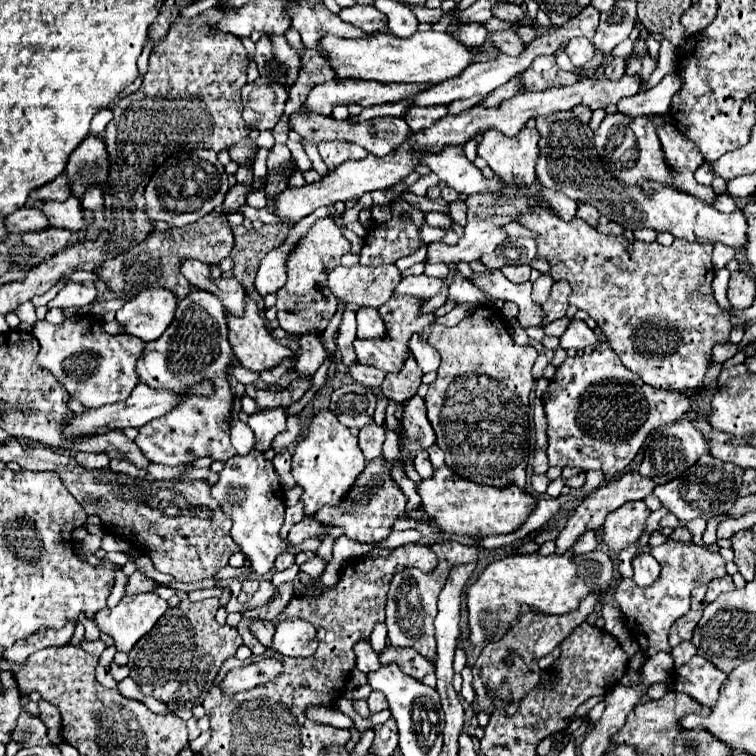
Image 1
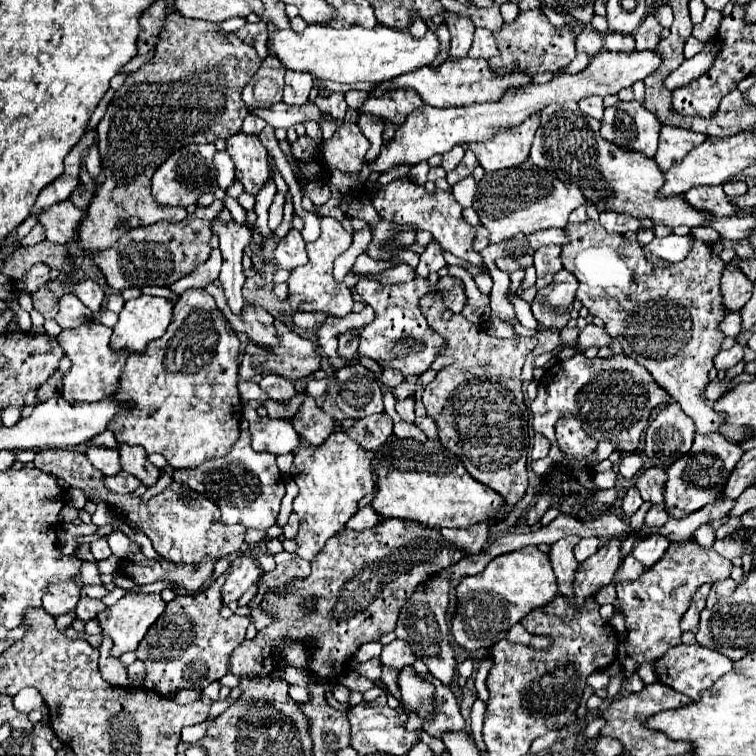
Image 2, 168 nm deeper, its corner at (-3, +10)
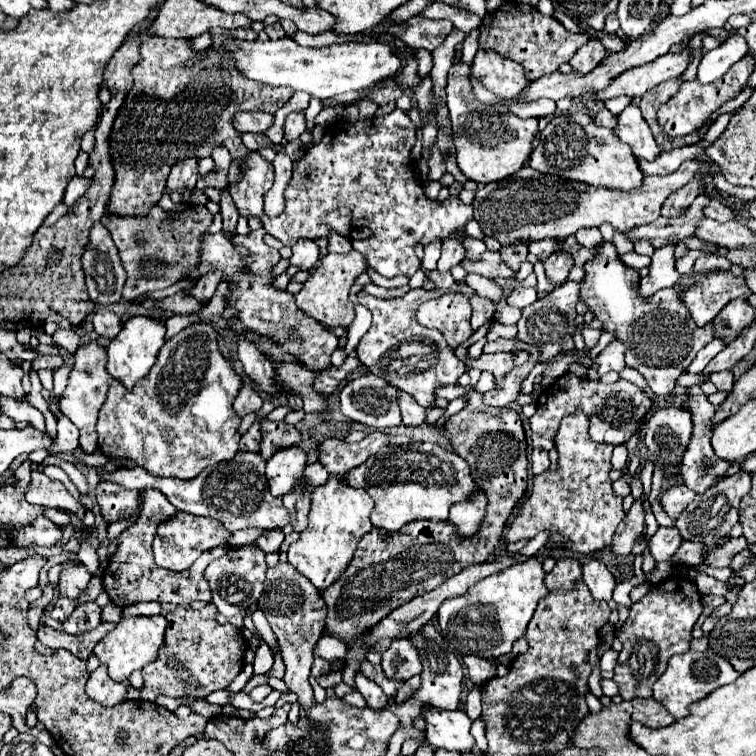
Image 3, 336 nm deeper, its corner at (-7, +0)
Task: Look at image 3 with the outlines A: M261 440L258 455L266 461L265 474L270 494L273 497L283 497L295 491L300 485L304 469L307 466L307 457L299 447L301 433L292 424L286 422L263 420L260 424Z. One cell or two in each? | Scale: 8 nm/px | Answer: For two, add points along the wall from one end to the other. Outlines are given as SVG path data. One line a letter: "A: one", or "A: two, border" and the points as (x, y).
A: two, border (298, 446), (294, 445), (278, 450), (266, 461)

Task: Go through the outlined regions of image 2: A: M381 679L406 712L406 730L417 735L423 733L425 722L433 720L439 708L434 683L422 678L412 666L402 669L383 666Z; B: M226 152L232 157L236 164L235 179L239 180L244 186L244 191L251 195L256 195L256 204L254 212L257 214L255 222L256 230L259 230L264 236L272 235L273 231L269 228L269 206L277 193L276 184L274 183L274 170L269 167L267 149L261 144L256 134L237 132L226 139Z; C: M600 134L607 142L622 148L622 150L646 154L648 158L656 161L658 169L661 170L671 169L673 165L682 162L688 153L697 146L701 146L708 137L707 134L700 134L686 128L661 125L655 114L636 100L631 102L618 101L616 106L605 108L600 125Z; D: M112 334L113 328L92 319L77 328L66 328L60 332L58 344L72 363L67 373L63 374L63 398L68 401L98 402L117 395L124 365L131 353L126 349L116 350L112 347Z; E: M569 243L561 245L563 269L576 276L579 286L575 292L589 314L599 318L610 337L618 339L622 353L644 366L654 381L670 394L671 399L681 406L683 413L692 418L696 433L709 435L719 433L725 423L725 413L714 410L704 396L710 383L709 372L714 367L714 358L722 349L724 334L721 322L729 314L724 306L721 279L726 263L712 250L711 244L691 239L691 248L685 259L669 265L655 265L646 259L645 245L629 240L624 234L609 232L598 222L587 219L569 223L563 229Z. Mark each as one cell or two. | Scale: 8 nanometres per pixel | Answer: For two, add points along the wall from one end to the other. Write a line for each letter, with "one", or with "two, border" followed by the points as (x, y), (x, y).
A: two, border (399, 669), (395, 679), (398, 697)
B: two, border (270, 167), (271, 174), (263, 183), (257, 195)
C: two, border (661, 125), (658, 142), (653, 158)
D: one
E: one

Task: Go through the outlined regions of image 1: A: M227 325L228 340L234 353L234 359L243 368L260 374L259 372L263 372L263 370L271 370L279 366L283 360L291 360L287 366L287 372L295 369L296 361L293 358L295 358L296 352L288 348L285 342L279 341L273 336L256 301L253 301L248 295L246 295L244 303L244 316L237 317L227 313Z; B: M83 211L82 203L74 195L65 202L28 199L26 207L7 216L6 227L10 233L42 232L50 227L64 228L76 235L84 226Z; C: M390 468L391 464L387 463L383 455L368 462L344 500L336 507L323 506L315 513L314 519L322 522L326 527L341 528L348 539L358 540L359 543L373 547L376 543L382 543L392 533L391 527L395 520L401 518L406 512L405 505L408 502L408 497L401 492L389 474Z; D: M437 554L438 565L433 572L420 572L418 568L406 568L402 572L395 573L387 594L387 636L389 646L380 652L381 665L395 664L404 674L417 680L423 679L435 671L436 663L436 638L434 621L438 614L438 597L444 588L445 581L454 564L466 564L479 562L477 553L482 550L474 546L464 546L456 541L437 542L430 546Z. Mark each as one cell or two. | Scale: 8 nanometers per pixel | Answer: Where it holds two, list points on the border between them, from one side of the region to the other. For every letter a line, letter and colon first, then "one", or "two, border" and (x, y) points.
A: one
B: two, border (26, 207), (38, 207), (44, 213), (51, 226)
C: one
D: two, border (391, 645), (412, 647), (433, 663)

